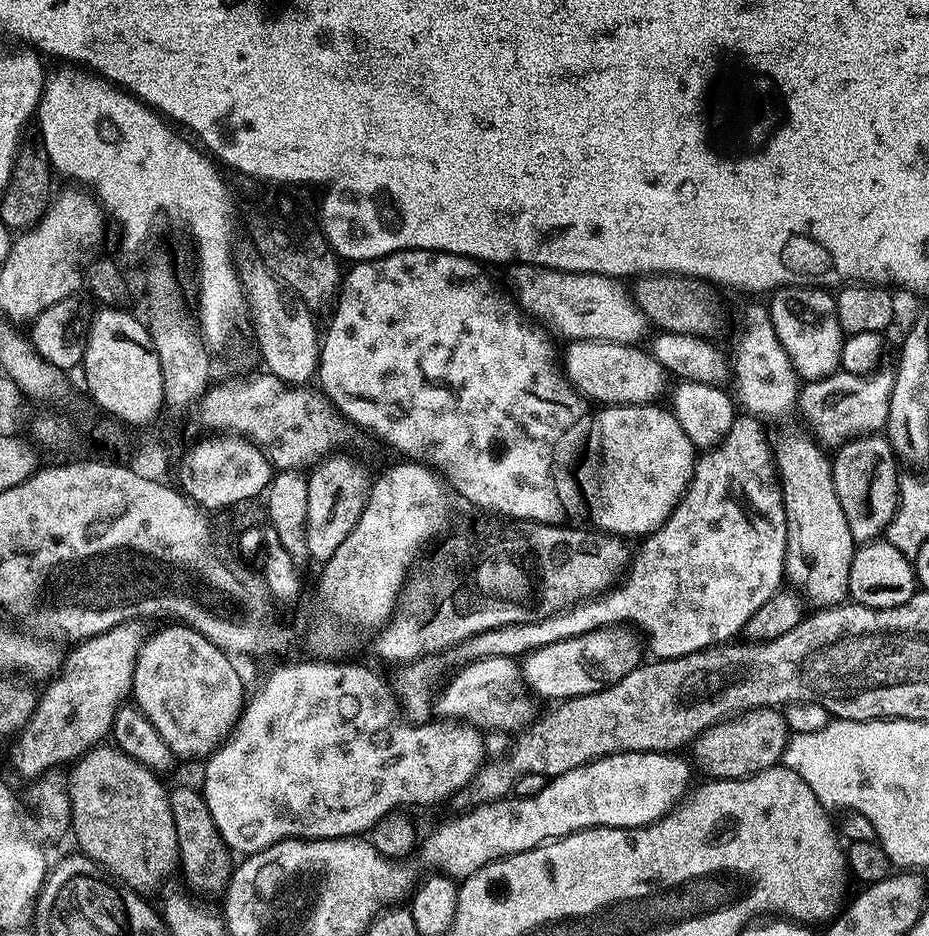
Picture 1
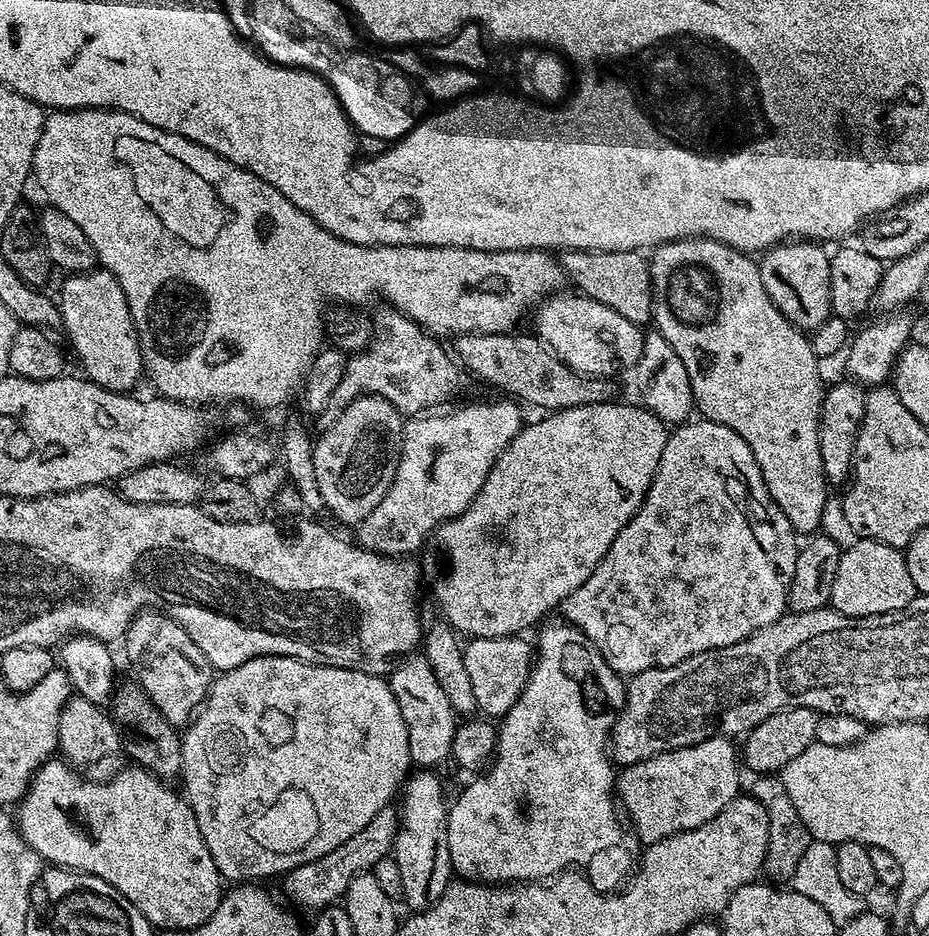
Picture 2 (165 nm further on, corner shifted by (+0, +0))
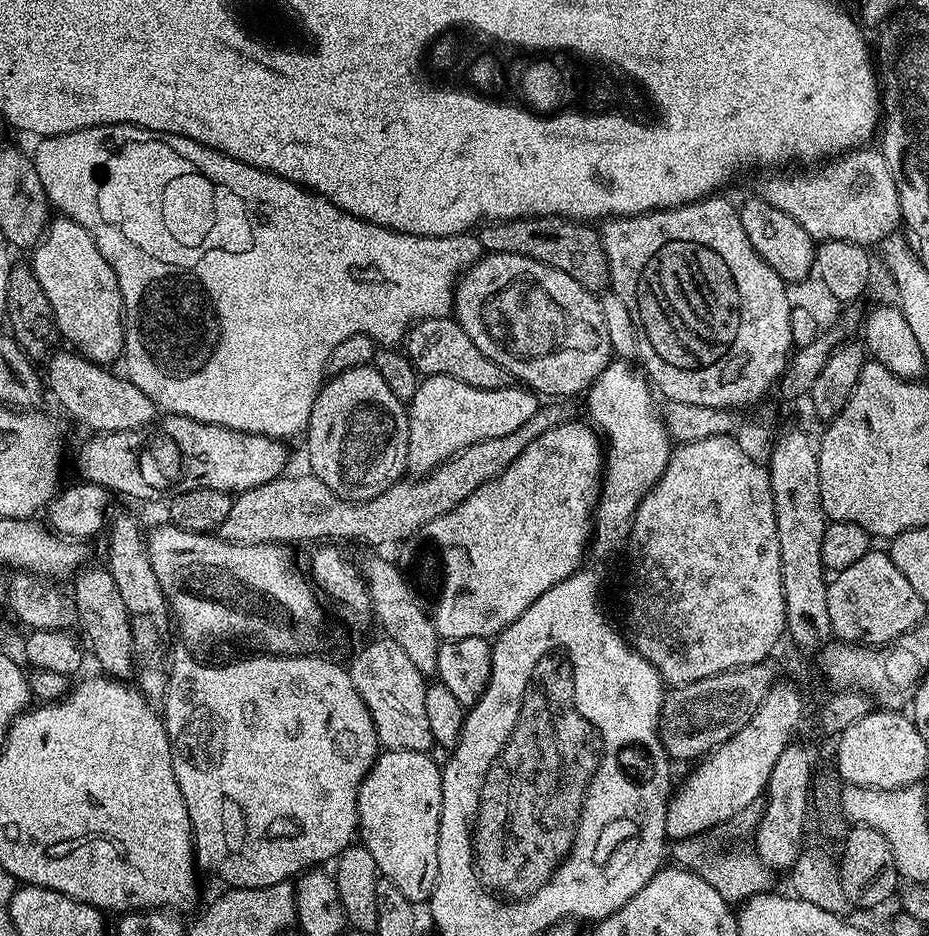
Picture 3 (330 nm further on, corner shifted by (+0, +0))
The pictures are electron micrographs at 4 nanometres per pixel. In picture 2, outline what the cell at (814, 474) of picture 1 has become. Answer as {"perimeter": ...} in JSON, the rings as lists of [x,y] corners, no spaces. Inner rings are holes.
{"perimeter":[[[689,238],[660,245],[648,260],[648,279],[652,286],[651,323],[682,360],[690,378],[695,411],[703,419],[730,426],[734,434],[746,438],[746,446],[754,450],[758,470],[762,470],[766,490],[778,510],[786,514],[797,533],[815,533],[824,520],[830,485],[824,479],[822,450],[818,446],[820,405],[824,403],[826,384],[820,381],[822,364],[816,359],[811,339],[770,302],[770,294],[762,286],[759,263],[717,240]]]}

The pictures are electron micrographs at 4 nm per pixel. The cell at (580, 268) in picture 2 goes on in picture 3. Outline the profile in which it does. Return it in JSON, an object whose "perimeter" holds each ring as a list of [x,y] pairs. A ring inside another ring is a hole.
{"perimeter":[[[523,216],[517,220],[485,223],[478,235],[485,253],[505,252],[534,258],[554,270],[562,270],[562,274],[570,274],[574,282],[596,294],[609,287],[608,259],[597,233],[588,228],[591,227],[587,223],[562,216]]]}

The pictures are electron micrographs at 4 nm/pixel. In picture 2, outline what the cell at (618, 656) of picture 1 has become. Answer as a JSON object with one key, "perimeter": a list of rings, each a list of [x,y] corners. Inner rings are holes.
{"perimeter":[[[519,635],[498,638],[478,636],[463,645],[466,675],[470,677],[470,686],[474,689],[474,702],[485,717],[503,718],[510,706],[518,702],[526,686],[534,663],[534,648],[531,643],[520,639],[524,638]]]}

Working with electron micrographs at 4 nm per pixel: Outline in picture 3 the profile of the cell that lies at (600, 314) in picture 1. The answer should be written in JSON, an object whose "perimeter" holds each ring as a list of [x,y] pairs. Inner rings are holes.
{"perimeter":[[[103,124],[83,128],[81,132],[50,136],[37,144],[40,145],[34,151],[34,163],[49,205],[88,231],[102,258],[110,262],[118,278],[124,303],[122,365],[126,379],[138,386],[146,398],[153,400],[157,409],[174,416],[192,418],[202,424],[268,436],[271,440],[281,442],[287,441],[287,436],[296,436],[299,432],[301,435],[307,429],[316,396],[325,383],[330,353],[338,342],[350,338],[350,334],[366,334],[377,345],[399,345],[407,336],[408,329],[419,320],[448,316],[453,311],[458,277],[485,255],[479,235],[408,236],[392,228],[370,224],[367,220],[359,220],[349,212],[342,211],[325,196],[317,196],[292,180],[283,180],[272,172],[263,172],[261,168],[244,164],[225,152],[216,152],[184,136],[148,132],[133,124]]]}

